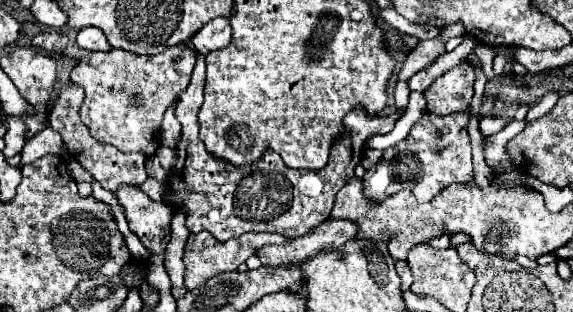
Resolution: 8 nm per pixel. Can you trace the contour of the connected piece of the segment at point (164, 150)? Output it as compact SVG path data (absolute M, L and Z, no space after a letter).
M159 147L157 155L159 155L159 161L161 161L163 169L167 169L167 171L169 171L169 169L175 165L175 161L177 161L175 151L173 151L173 149L169 149L169 147Z

